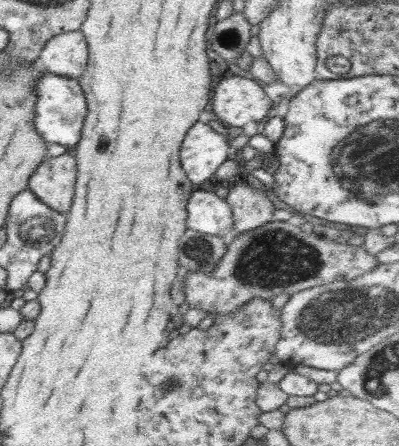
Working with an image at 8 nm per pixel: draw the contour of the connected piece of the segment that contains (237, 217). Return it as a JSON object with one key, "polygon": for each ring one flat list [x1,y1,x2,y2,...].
{"polygon":[[243,178,233,183,225,200,232,213,235,234,250,232,273,220,274,206,267,193,252,188]]}

